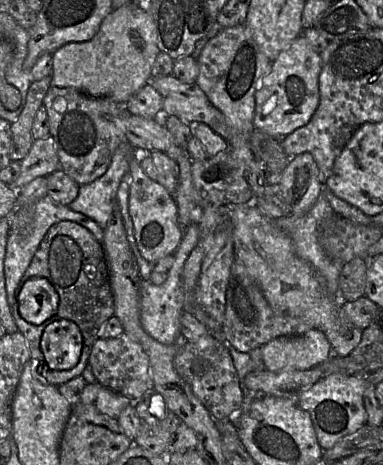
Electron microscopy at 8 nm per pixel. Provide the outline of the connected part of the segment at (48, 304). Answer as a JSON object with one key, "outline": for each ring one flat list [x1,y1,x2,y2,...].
{"outline":[[33,278,21,287,17,304,19,313,25,321,40,325,56,314,59,295,46,278]]}

